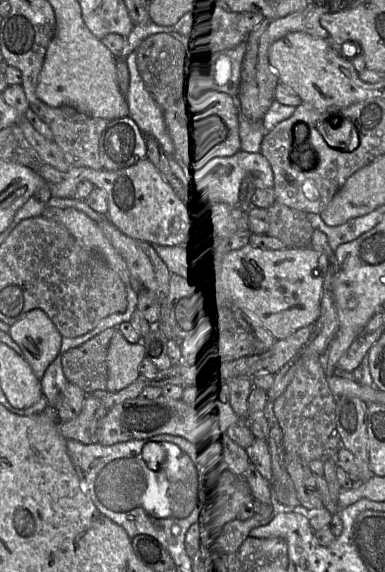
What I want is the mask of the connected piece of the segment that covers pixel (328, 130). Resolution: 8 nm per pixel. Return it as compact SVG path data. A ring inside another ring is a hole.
M339 117L320 121L316 127L324 141L334 149L352 152L359 146L358 130L349 119Z

